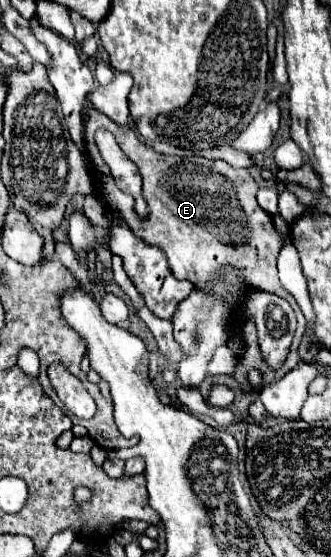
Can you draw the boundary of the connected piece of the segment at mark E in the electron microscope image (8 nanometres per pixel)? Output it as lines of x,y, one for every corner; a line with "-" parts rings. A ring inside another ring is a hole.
90,100
84,102
84,122
86,122
86,152
88,152
92,166
94,166
94,178
98,182
96,184
98,196
106,202
106,206
112,212
126,218
126,222
132,226
132,230
140,238
144,238
150,244
160,246
166,252
170,268
178,280
190,280
196,288
210,292
212,290
210,282
214,280
214,276
222,274
222,270
242,270
242,284
246,286
246,290
270,292
270,294
276,294
276,296
280,296
292,304
296,318
298,318
294,342
292,342
292,348
290,348
290,354
288,354
284,368
270,370
266,366
266,362
262,360
262,354
258,348
254,320
244,316
240,300
232,302
232,308
234,308
232,326
238,324
238,328
242,332
242,342
244,342
244,350
238,356
238,370
234,372
232,378
238,382
242,394
260,392
260,388
254,388
246,380
244,372
248,368
258,368
262,372
262,378
264,378
262,384
264,386
274,382
274,380
280,380
292,368
296,368
296,364
300,362
298,344
302,340
306,320
304,320
304,314
298,308
296,300
292,298
292,294
288,294
278,280
276,258
278,258
278,252
282,248
282,240
274,228
270,214
266,214
256,202
258,184
254,182
250,172
232,168
224,160
208,160
202,156
176,158
176,156
158,154
154,148
146,146
130,126
118,126
116,122
110,122
110,118
106,118
104,114
90,110
-
98,128
110,130
116,136
124,154
138,166
138,170
142,174
142,196
150,208
150,216
146,222
142,222
136,216
134,198
130,194
124,194
116,186
108,164
102,160
98,146
96,146
96,140
94,140
94,132

